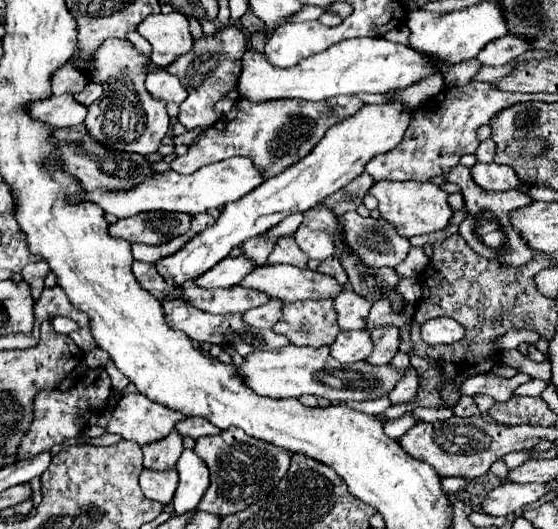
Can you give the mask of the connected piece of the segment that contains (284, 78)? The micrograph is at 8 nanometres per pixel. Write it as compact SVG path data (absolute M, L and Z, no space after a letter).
M352 38L334 44L332 48L308 56L292 68L276 68L268 64L262 52L248 50L244 54L244 66L236 80L240 98L248 102L266 102L276 98L298 98L298 100L326 100L340 94L360 92L390 92L408 88L428 76L432 76L432 64L420 52L408 46L388 42L384 38Z

